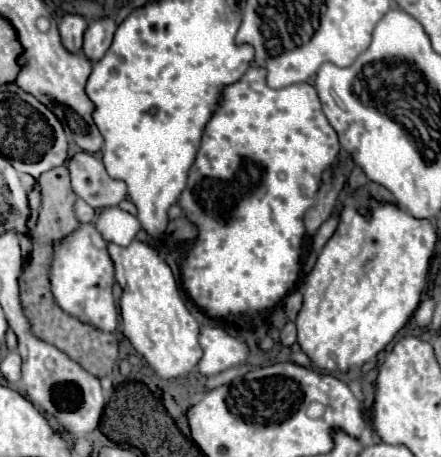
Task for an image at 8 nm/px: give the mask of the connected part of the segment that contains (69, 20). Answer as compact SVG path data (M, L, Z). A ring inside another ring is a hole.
M64 15L58 27L60 27L62 45L64 45L70 53L80 53L80 51L82 51L84 29L88 27L86 19L80 17L80 15Z

